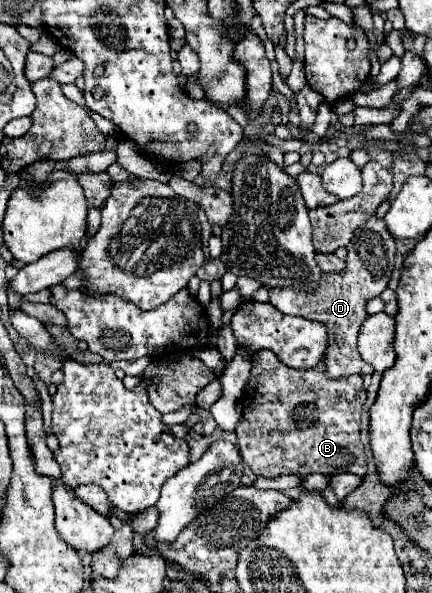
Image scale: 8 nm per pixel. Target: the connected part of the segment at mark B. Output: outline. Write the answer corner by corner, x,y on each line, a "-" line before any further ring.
268,349
258,351
252,357
252,375
240,399
244,407
242,419
234,429
244,463
252,469
254,475
266,479
276,479
288,473
296,473
296,475
354,473
364,477
366,455
360,441
360,411
364,401
366,401
366,393
362,389
362,377
350,375
348,379
346,377
330,379
326,375
324,357
312,369
292,369
280,363
272,351

